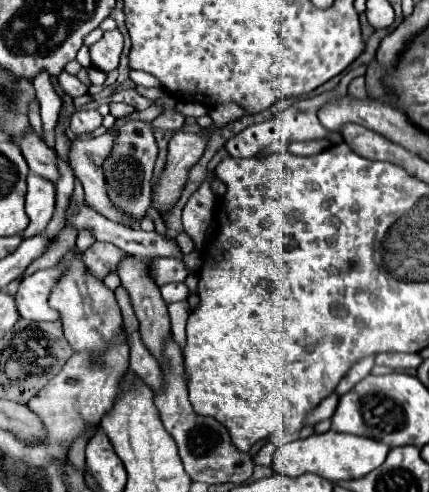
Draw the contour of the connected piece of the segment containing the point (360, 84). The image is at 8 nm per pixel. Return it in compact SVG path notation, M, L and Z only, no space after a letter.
M358 76L350 82L348 86L348 96L356 98L356 100L366 100L368 94L366 94L366 88L364 88L364 76Z

